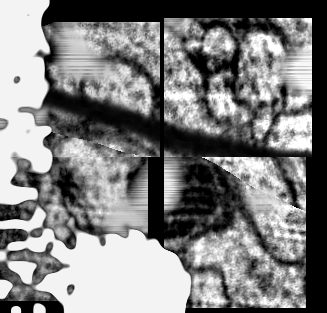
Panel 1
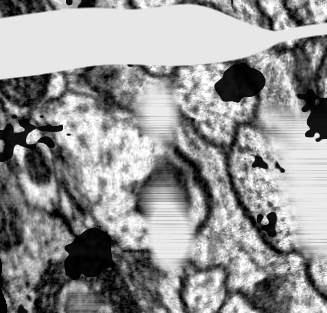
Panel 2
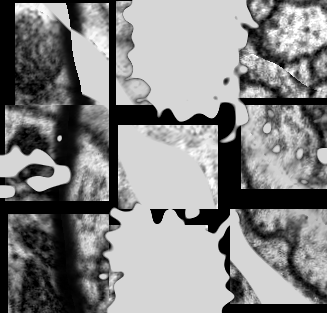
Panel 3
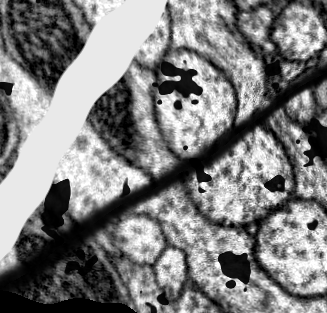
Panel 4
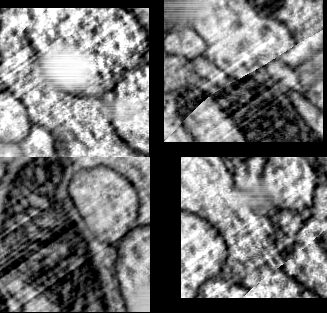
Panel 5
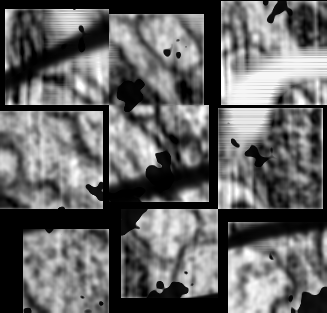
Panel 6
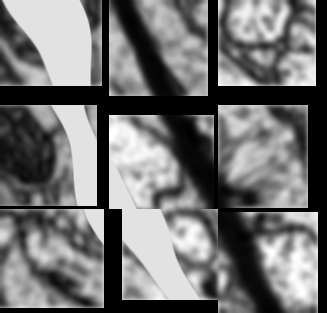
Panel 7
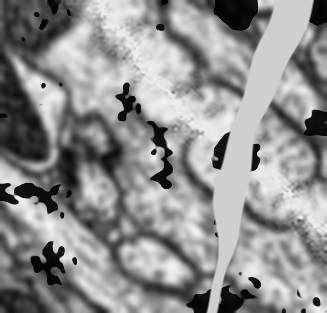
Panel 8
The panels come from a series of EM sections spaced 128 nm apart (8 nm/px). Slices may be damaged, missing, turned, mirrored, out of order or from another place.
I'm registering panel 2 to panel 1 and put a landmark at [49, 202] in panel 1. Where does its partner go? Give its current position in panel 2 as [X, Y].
[51, 199]

